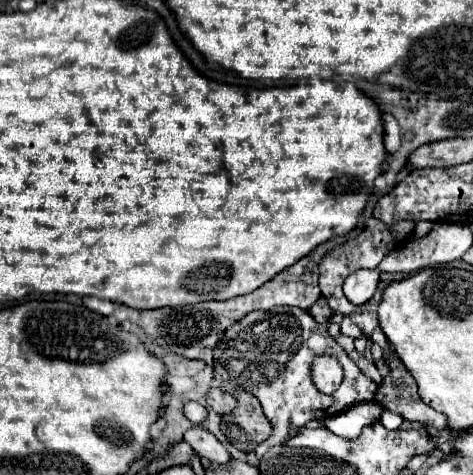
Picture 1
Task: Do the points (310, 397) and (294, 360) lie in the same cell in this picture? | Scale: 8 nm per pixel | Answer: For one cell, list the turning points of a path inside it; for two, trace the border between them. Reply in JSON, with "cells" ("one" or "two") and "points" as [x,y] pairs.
{"cells":"one","points":[[311,394]]}

